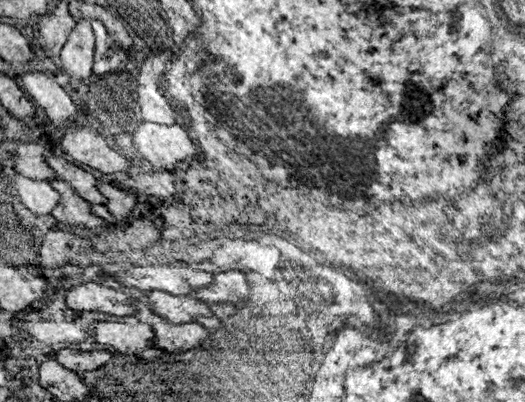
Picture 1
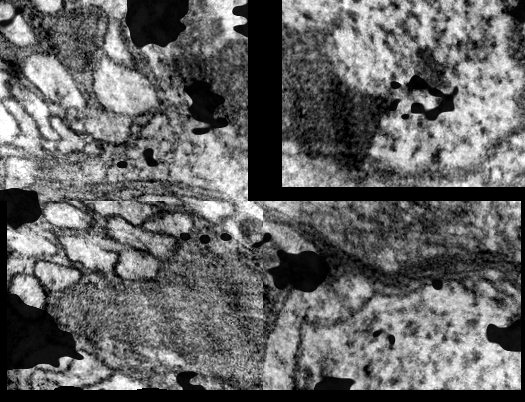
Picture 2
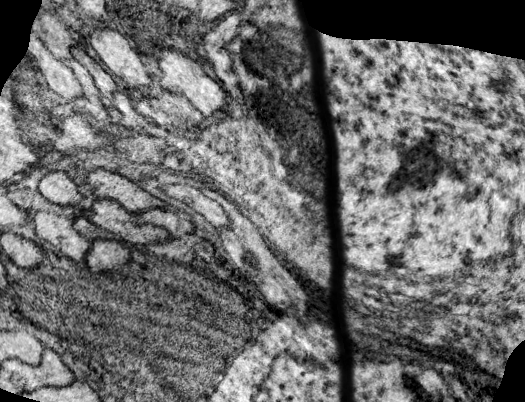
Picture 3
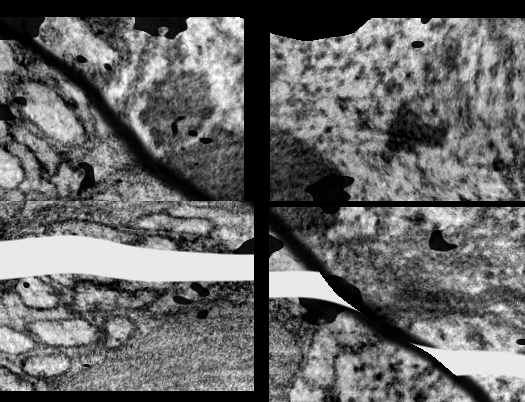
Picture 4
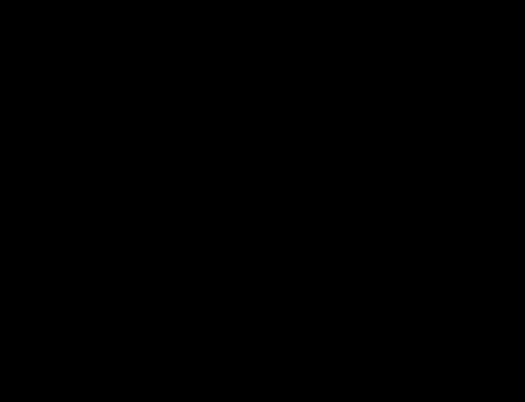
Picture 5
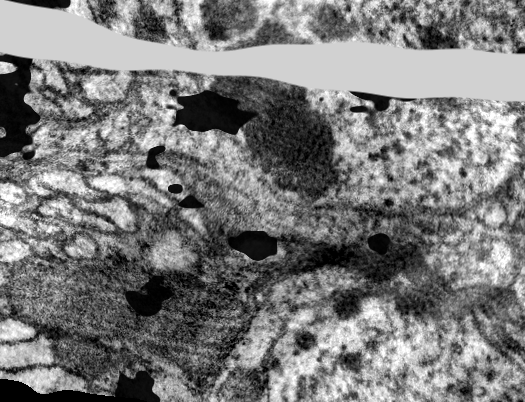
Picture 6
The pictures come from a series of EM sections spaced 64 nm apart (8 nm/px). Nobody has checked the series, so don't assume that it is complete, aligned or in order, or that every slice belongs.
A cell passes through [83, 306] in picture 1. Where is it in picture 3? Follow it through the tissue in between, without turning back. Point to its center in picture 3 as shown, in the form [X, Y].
[57, 189]

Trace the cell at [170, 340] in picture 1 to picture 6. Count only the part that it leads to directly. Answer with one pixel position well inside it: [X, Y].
[83, 247]

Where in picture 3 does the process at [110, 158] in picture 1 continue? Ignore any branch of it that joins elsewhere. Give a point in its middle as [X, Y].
[112, 47]

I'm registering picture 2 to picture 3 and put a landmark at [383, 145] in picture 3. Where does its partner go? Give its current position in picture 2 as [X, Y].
[396, 60]

